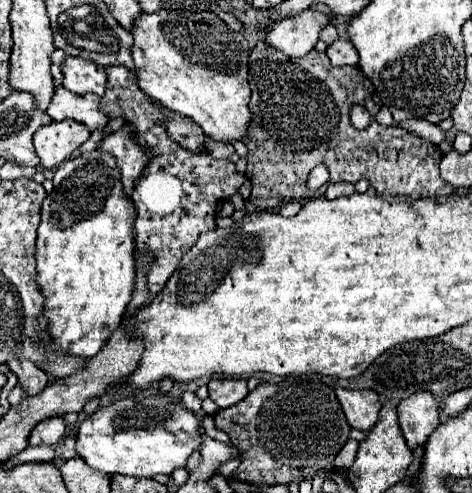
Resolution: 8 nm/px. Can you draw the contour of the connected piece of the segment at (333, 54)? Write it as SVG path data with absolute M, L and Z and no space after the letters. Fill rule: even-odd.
M336 40L328 46L326 54L336 66L358 66L358 52L350 40Z

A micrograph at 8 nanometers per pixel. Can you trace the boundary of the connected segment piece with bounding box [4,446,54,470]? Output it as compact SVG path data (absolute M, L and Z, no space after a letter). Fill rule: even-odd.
M28 446L20 454L13 456L4 464L5 470L10 470L18 464L34 461L50 462L54 458L54 448L52 446Z

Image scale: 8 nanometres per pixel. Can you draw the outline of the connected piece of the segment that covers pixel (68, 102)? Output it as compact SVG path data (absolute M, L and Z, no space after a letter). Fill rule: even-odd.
M58 86L54 98L48 106L48 114L52 120L76 120L82 122L90 132L104 130L108 124L108 116L100 110L100 96L76 96L66 88Z

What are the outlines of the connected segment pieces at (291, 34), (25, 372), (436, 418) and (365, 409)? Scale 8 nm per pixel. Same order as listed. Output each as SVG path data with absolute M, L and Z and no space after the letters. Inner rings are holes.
M304 10L296 16L278 20L264 36L266 44L280 48L288 56L304 56L314 50L320 40L320 30L332 24L332 14L318 10Z
M10 360L8 366L18 376L18 382L26 396L38 396L46 388L46 374L40 368L36 368L30 360Z
M418 390L398 404L398 420L410 448L426 444L428 436L440 426L440 410L434 396Z
M336 388L336 396L340 400L340 406L346 414L346 420L352 428L368 432L380 412L380 400L376 392L372 390L346 390L346 388Z

